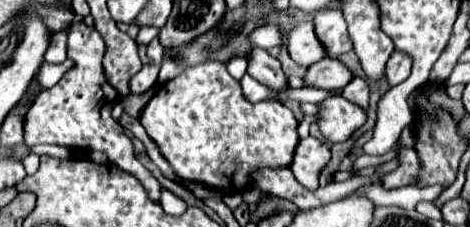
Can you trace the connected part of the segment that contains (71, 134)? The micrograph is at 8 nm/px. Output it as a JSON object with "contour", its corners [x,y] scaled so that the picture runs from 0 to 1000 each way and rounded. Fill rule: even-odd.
{"contour":[[[164,93],[143,119],[143,251],[160,286],[134,330],[134,348],[117,383],[87,401],[79,419],[70,471],[53,515],[53,559],[49,559],[53,639],[70,648],[70,639],[104,630],[147,656],[223,665],[236,718],[245,718],[253,744],[266,744],[270,762],[283,762],[300,806],[309,806],[309,833],[317,833],[326,885],[338,885],[338,833],[343,833],[338,797],[287,692],[283,630],[270,604],[266,568],[236,524],[236,480],[249,454],[253,410],[223,339],[223,304],[219,304],[223,225],[228,198],[215,145],[198,110],[181,110],[177,93]]]}

